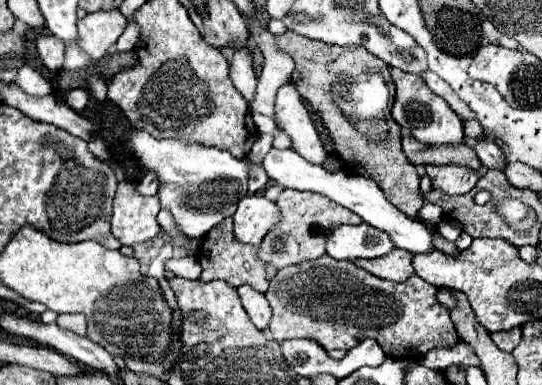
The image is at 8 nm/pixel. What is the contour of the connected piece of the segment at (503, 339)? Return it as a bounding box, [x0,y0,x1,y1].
[491,326,521,352]

